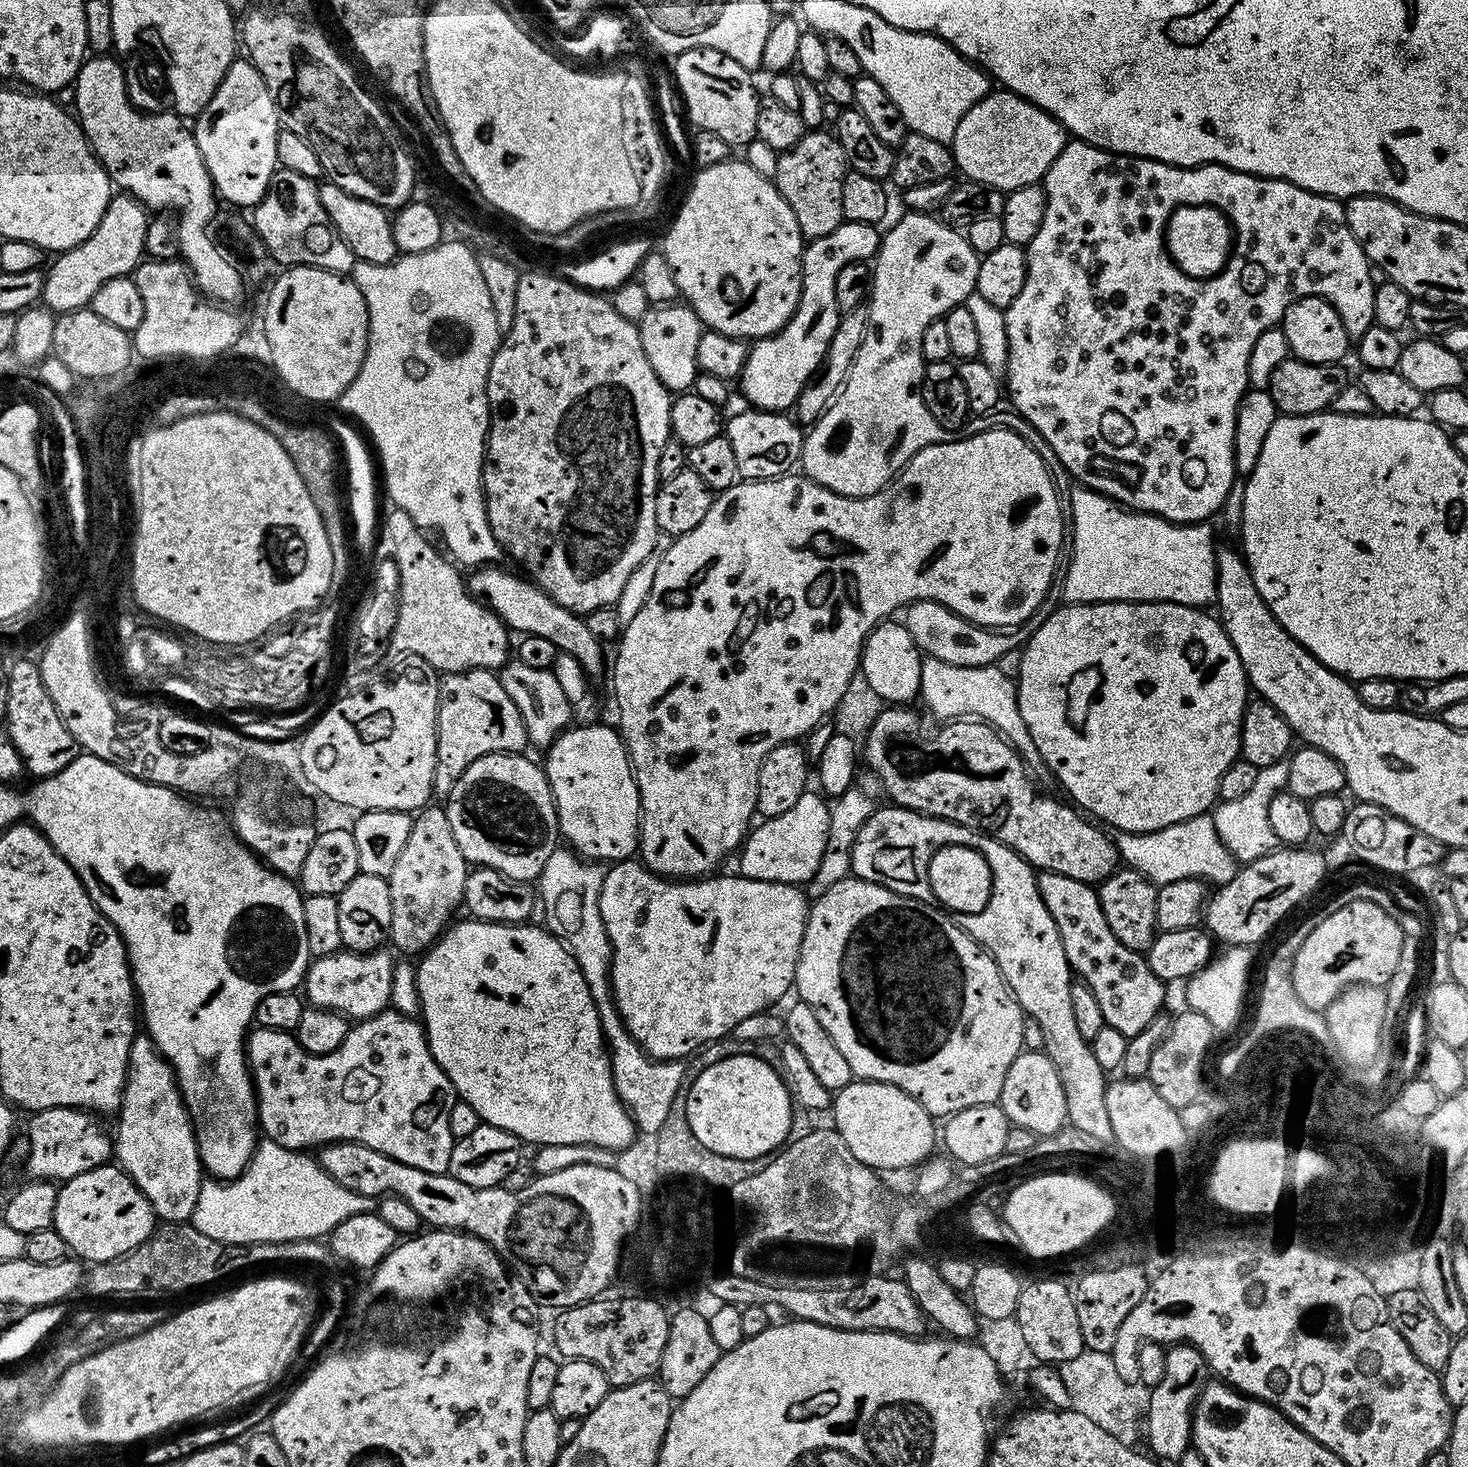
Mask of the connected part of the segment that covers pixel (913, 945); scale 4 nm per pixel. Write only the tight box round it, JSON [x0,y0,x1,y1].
[794,878,1025,1118]

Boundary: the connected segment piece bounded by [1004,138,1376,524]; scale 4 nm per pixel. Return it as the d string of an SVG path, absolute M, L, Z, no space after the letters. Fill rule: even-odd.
M1075 138L1069 139L1064 145L1062 154L1058 154L1058 158L1054 158L1054 162L1050 166L1050 170L1044 175L1042 187L1046 194L1046 218L1042 218L1042 227L1038 229L1038 234L1034 234L1034 238L1026 246L1026 255L1028 258L1028 277L1022 286L1022 294L1018 294L1016 303L1004 312L1004 321L1006 322L1006 338L1008 339L1008 363L1006 365L1006 396L1012 399L1011 407L1019 412L1022 418L1026 418L1026 422L1030 422L1030 426L1034 426L1034 430L1038 430L1038 434L1042 434L1042 438L1046 438L1046 442L1050 442L1050 446L1054 446L1054 454L1058 454L1058 458L1062 458L1062 466L1066 466L1069 476L1073 481L1079 482L1083 487L1089 488L1092 485L1092 476L1084 476L1084 464L1087 459L1091 459L1096 453L1103 454L1105 457L1121 462L1128 462L1139 469L1144 468L1144 483L1137 493L1133 493L1132 499L1133 512L1146 512L1149 516L1161 516L1164 520L1169 520L1171 524L1198 524L1201 522L1211 521L1212 515L1219 513L1226 502L1226 494L1230 494L1230 486L1238 479L1236 472L1236 427L1238 421L1236 415L1240 409L1240 403L1245 392L1249 391L1248 383L1248 367L1250 366L1250 350L1254 350L1254 342L1258 342L1258 338L1266 330L1277 327L1283 321L1286 310L1292 305L1292 301L1297 296L1323 296L1326 302L1330 302L1334 306L1334 310L1338 310L1338 314L1342 318L1342 322L1346 326L1349 337L1358 338L1362 334L1366 334L1366 330L1371 328L1374 323L1374 294L1376 293L1376 284L1372 280L1373 269L1370 267L1370 261L1367 254L1362 250L1362 246L1354 238L1354 234L1348 228L1346 222L1346 214L1344 213L1344 204L1339 199L1330 196L1320 196L1317 192L1311 192L1305 188L1299 188L1296 184L1291 184L1285 180L1270 180L1266 176L1252 176L1249 172L1236 172L1232 168L1225 168L1223 164L1201 164L1200 167L1190 168L1190 174L1186 174L1186 168L1176 168L1173 164L1163 164L1157 160L1145 160L1143 156L1121 156L1111 152L1104 151L1103 148L1095 148L1093 144L1087 144L1085 140ZM1170 174L1178 174L1182 176L1180 184L1166 184ZM1198 192L1198 204L1184 204L1172 210L1168 220L1176 220L1178 224L1164 224L1170 208L1174 204L1180 202L1182 196L1194 196L1196 198ZM1210 196L1212 196L1212 204L1218 204L1224 212L1230 214L1230 218L1234 222L1220 222L1220 224L1210 224L1212 228L1218 228L1218 232L1196 232L1196 224L1188 224L1192 220L1192 216L1180 216L1180 210L1202 210L1206 206L1210 206ZM1232 224L1236 224L1238 232L1226 232L1226 228L1230 228Z

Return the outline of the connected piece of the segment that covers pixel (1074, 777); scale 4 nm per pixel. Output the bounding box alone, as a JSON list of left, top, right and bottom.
[1015,600,1250,832]

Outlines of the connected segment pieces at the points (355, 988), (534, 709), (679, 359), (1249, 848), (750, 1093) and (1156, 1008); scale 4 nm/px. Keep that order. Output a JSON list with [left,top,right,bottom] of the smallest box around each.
[[302,950,397,1022],[498,658,574,749],[638,302,702,394],[1214,759,1290,862],[686,1055,793,1160],[1038,872,1165,1038]]

